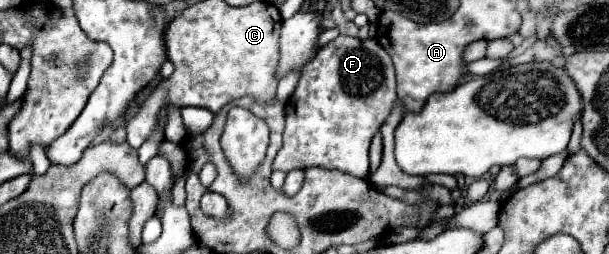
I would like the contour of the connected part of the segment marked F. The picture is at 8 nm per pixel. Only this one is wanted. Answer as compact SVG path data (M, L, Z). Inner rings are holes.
M337 36L317 52L317 56L307 64L307 68L303 68L295 92L285 104L285 138L283 148L279 150L273 162L273 170L291 172L295 168L305 170L311 166L321 166L329 170L341 170L357 178L367 178L371 138L383 126L395 102L395 70L389 54L381 48L381 44L371 38L359 40L351 36Z

